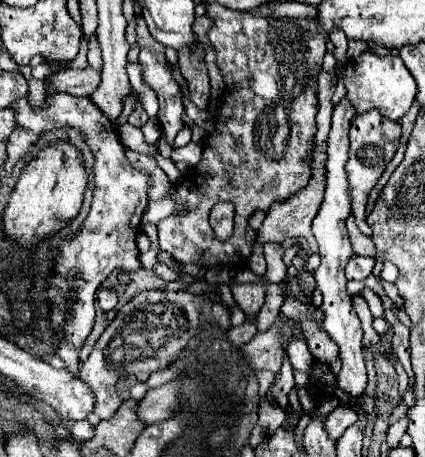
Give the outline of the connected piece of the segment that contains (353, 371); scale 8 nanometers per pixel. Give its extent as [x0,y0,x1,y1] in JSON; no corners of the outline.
[312,99,366,399]

